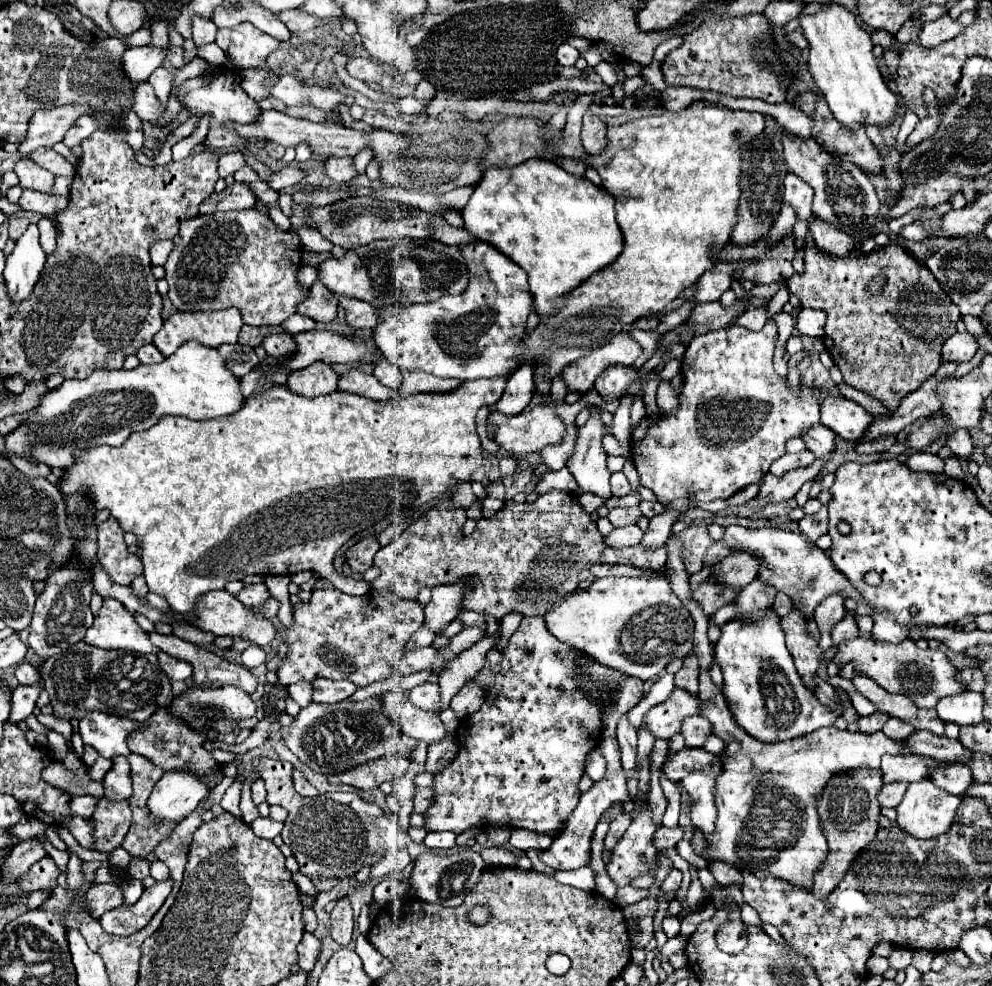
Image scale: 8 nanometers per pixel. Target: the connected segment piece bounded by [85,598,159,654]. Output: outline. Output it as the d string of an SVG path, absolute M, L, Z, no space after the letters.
M113 598L103 602L99 616L87 630L85 642L105 650L125 650L139 654L157 654L159 648L149 640L149 634L135 622L125 606Z

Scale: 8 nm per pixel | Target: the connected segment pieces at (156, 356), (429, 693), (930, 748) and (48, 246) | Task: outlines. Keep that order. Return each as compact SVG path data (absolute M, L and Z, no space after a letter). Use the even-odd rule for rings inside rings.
M147 344L147 346L139 348L137 358L139 358L141 364L157 364L157 362L161 362L165 356L163 356L153 344Z
M419 684L415 686L411 692L409 692L409 700L413 704L417 704L417 708L423 708L427 712L435 712L439 714L441 712L441 696L439 696L439 684Z
M925 730L913 732L913 736L907 738L905 746L913 754L931 756L935 760L945 760L945 762L951 760L951 762L963 762L963 764L973 760L973 754L969 754L969 750L963 748L959 740L949 740L947 736L937 736Z
M41 218L41 222L37 224L39 232L41 232L41 248L43 252L49 256L55 250L55 238L57 238L57 228L55 222L51 218Z

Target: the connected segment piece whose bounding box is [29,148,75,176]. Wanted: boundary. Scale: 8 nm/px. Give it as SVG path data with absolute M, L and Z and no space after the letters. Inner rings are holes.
M37 148L35 152L31 152L29 158L33 162L37 162L39 166L43 166L45 170L49 170L51 174L57 174L57 176L73 176L75 174L73 166L61 154L57 154L53 148Z

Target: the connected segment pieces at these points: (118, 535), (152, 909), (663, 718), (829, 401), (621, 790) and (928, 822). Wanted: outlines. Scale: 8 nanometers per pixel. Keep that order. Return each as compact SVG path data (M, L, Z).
M113 518L97 526L97 558L117 584L131 584L135 576L143 574L141 558L127 552L123 532Z
M167 878L165 882L155 882L151 888L145 888L143 896L135 904L105 912L99 924L109 934L131 936L149 924L149 920L157 914L157 910L171 894L171 890L173 890L173 878Z
M675 688L665 702L653 706L645 714L645 726L653 732L655 738L669 740L671 736L681 732L683 718L699 714L699 708L701 708L699 696L693 696L683 688Z
M843 396L825 398L821 402L821 424L847 442L857 442L871 422L873 416L863 406Z
M619 772L613 778L605 778L599 784L591 786L589 792L581 794L579 806L573 810L573 816L569 816L569 824L565 824L565 832L561 832L561 836L555 836L553 844L545 850L539 852L541 862L545 862L547 866L553 866L557 870L577 870L589 864L591 858L591 838L595 832L595 826L601 818L601 814L613 804L613 802L623 802L627 798L627 786L625 786L625 774Z
M921 780L921 782L909 784L909 788L905 792L905 798L895 808L897 810L897 824L905 834L915 836L919 840L937 838L937 836L949 832L949 828L951 828L951 824L955 820L959 804L961 804L959 796L953 796L953 794L937 788L933 784L933 780Z

